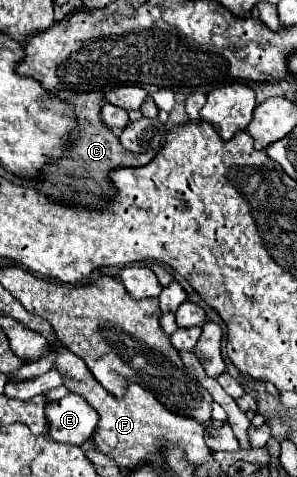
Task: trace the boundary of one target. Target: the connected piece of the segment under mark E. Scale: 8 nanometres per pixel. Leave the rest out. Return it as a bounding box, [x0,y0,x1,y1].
[46,394,96,446]

